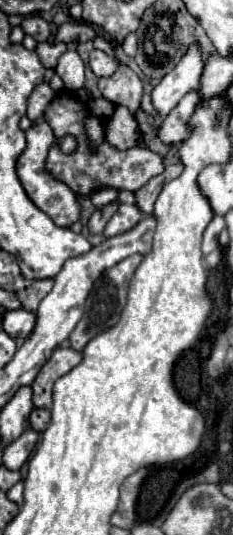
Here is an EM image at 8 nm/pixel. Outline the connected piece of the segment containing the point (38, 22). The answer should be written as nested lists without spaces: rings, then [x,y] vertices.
[[[25,17],[25,21],[21,23],[21,29],[29,33],[35,41],[47,41],[47,37],[51,35],[49,23],[41,17]]]

